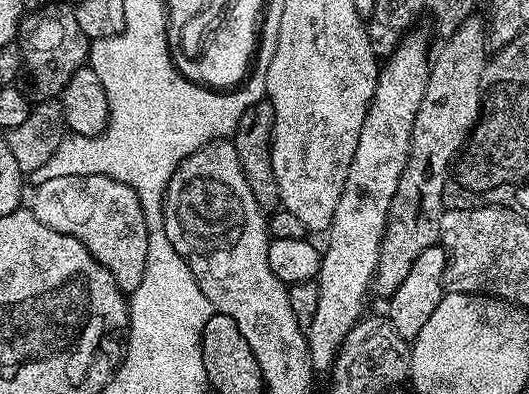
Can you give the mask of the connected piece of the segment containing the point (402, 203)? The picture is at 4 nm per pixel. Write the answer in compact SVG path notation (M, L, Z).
M477 17L465 19L453 34L444 40L441 48L436 48L431 59L427 89L423 93L423 101L419 105L419 113L415 113L415 125L411 133L411 145L407 165L403 169L403 177L399 177L399 189L395 189L395 197L391 201L389 223L385 227L385 236L381 242L381 256L377 262L377 272L373 278L372 294L388 297L403 285L403 277L415 265L415 257L423 253L423 249L438 246L441 238L441 212L445 206L445 182L451 177L451 168L459 152L468 144L469 135L477 118L481 116L481 101L483 98L483 80L487 54L487 27Z

